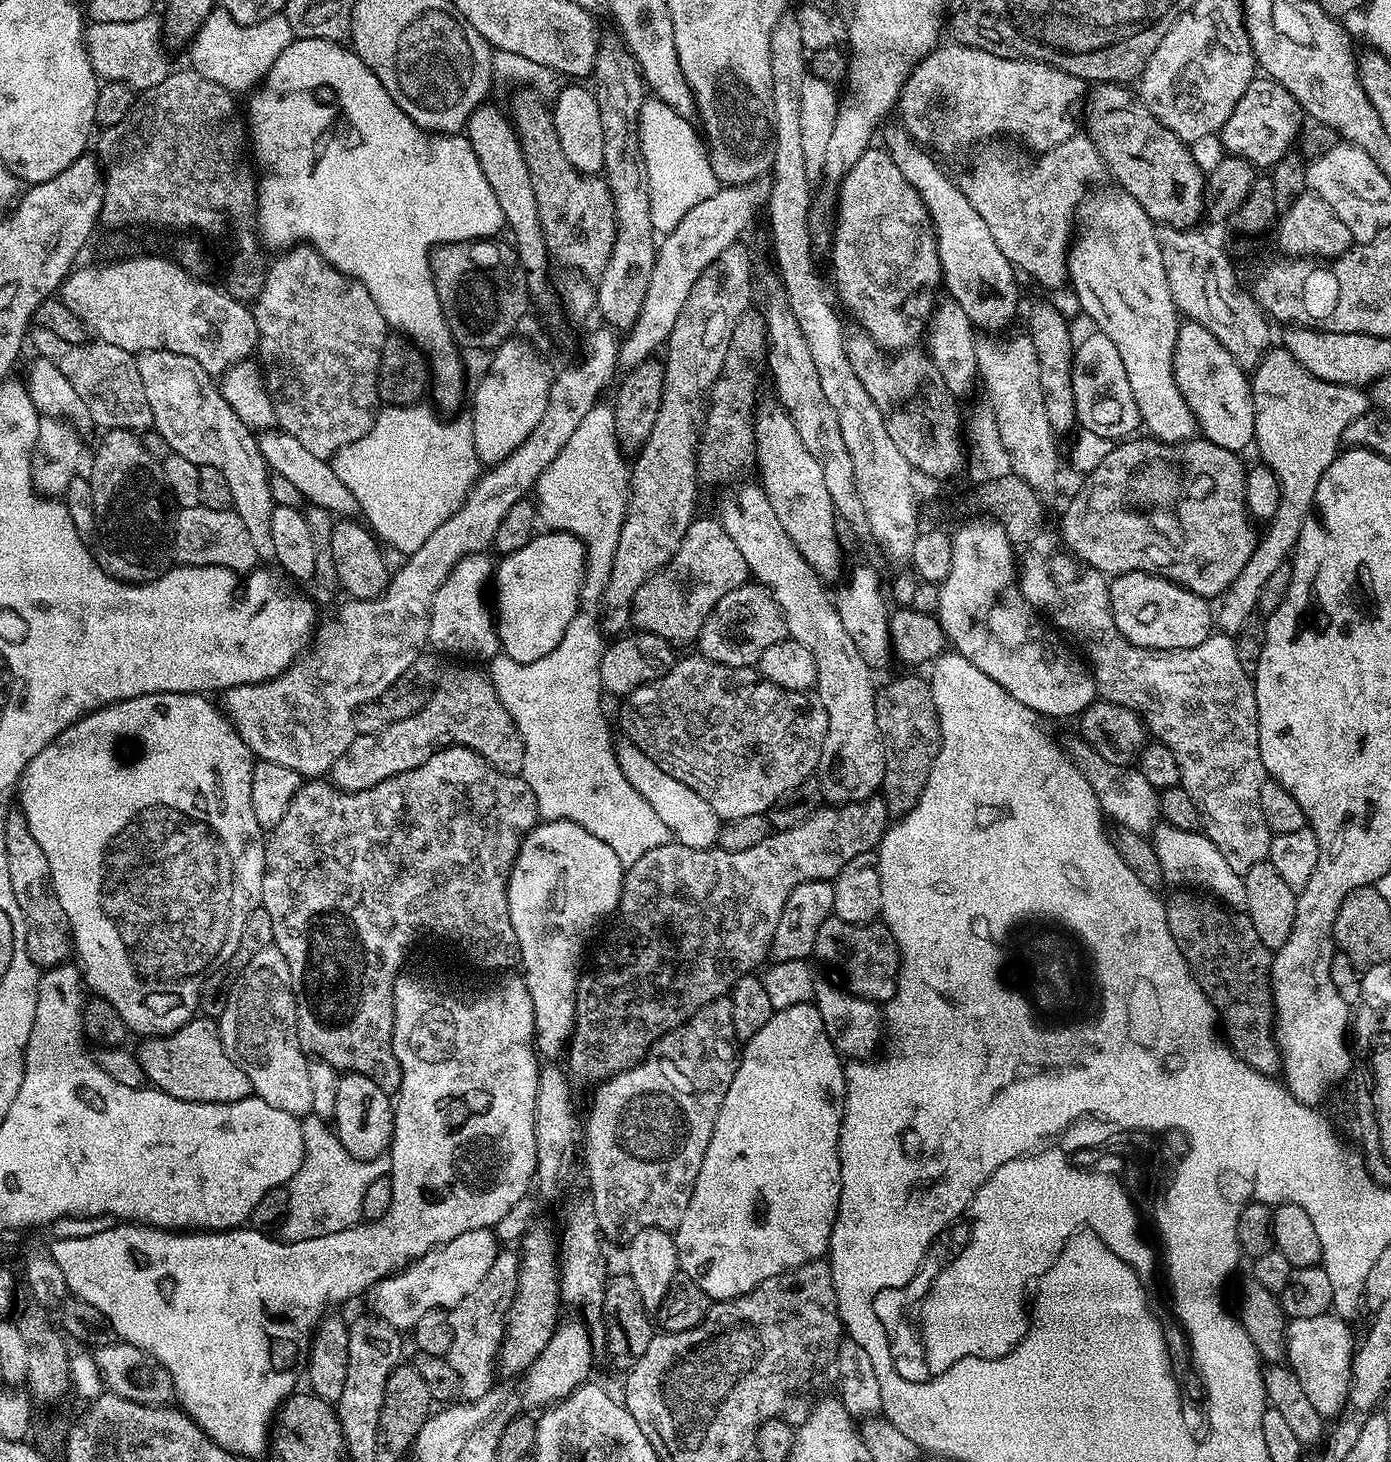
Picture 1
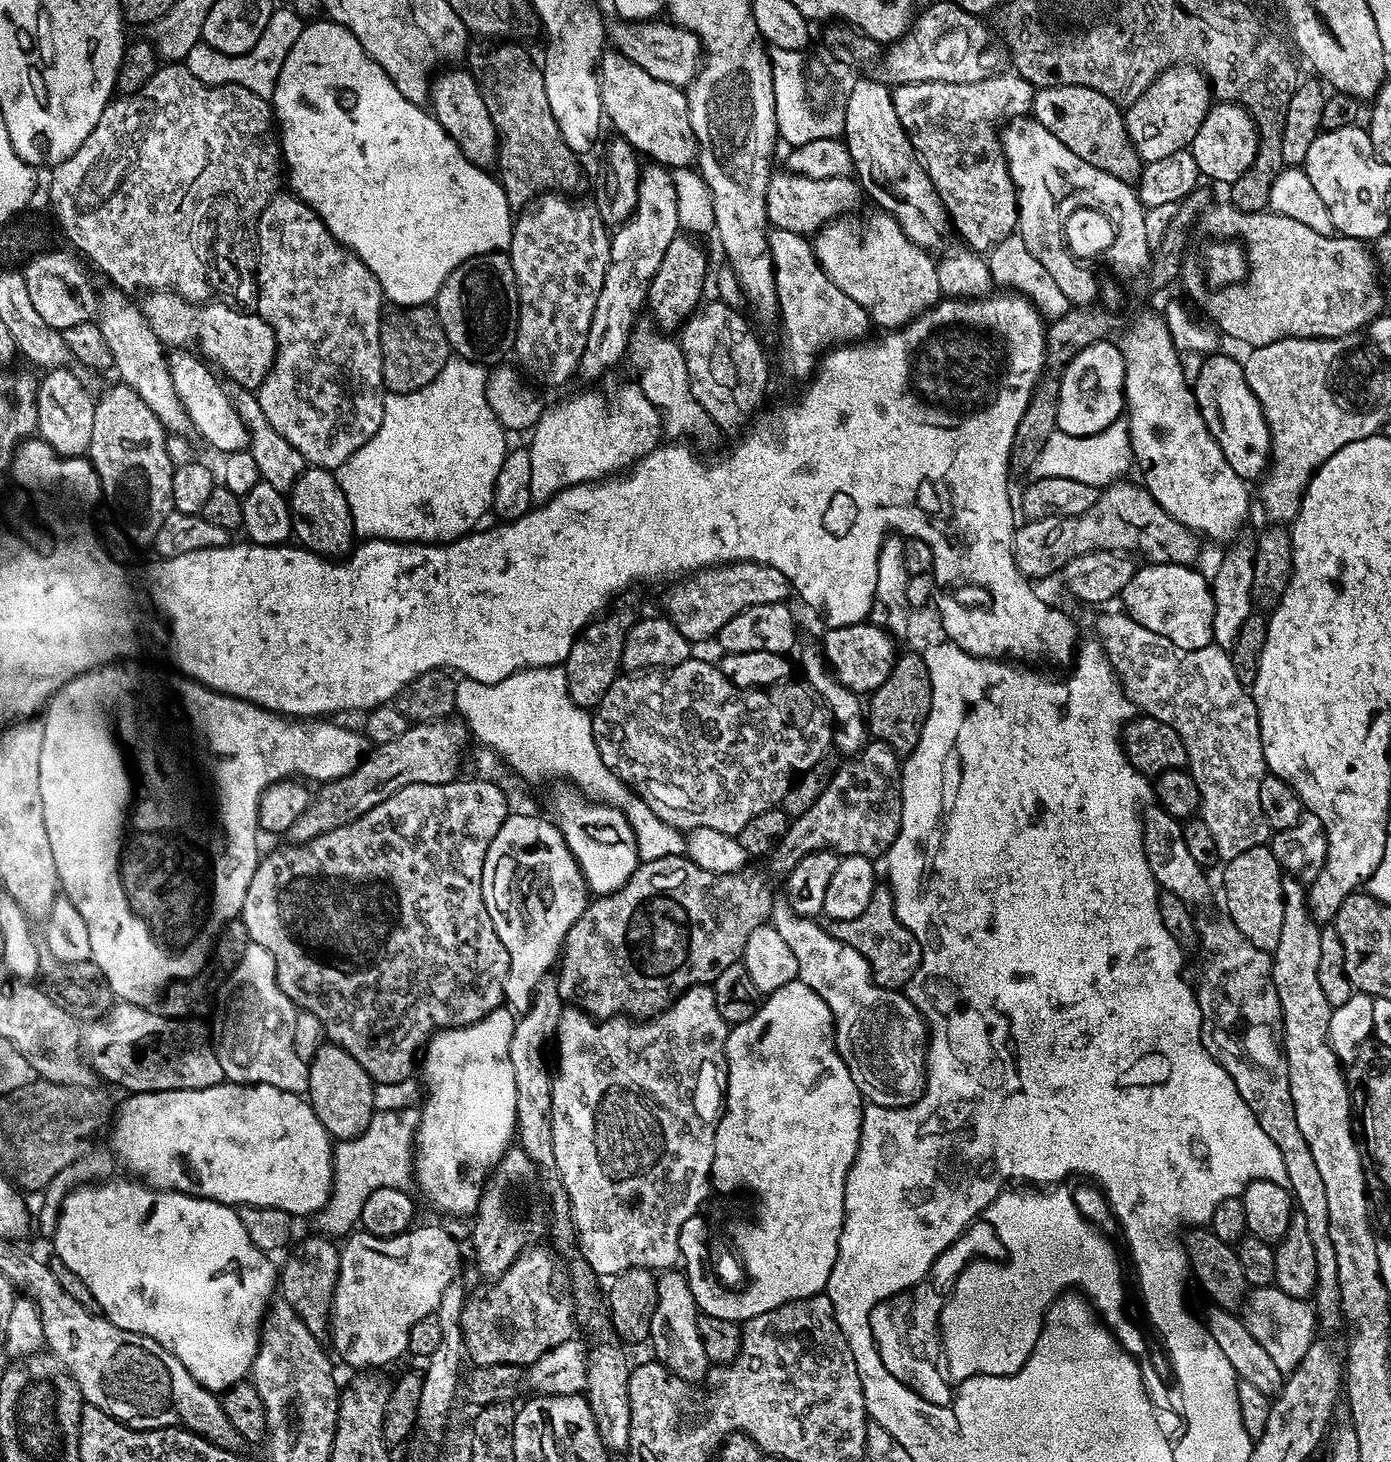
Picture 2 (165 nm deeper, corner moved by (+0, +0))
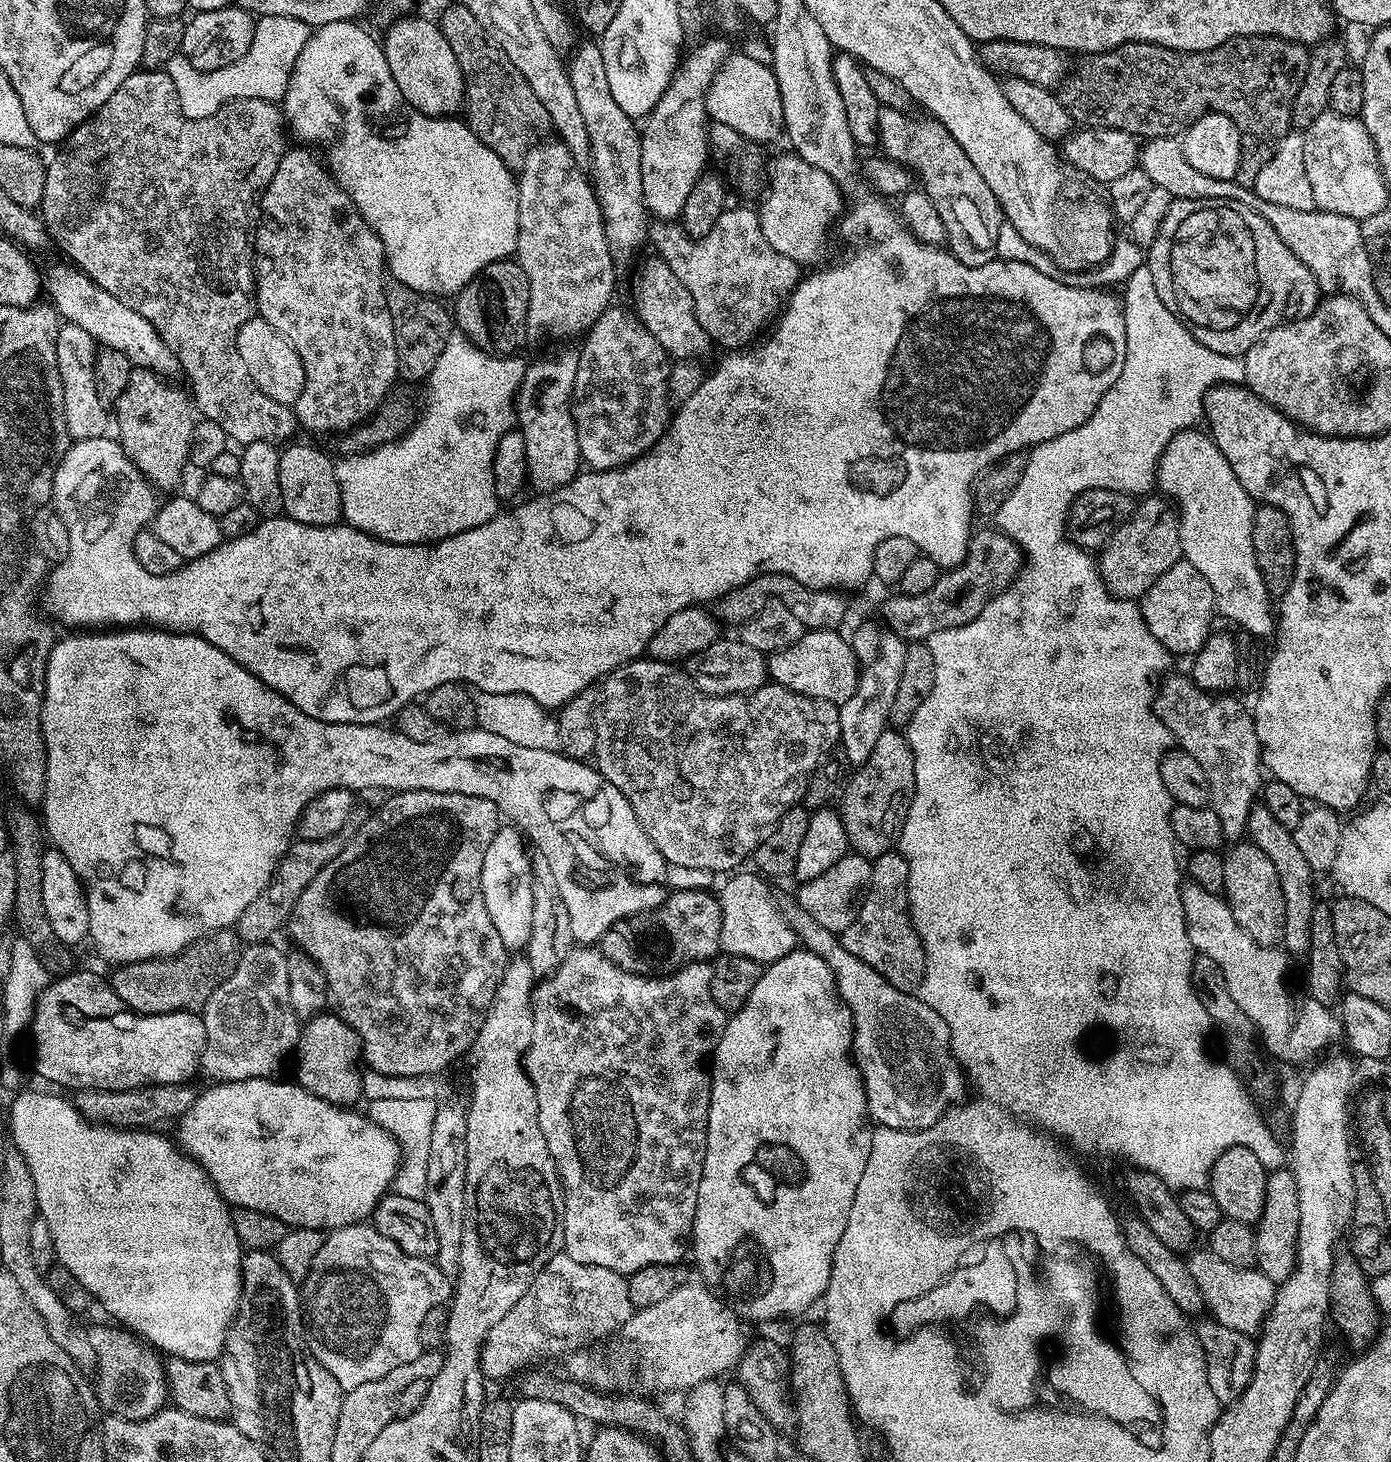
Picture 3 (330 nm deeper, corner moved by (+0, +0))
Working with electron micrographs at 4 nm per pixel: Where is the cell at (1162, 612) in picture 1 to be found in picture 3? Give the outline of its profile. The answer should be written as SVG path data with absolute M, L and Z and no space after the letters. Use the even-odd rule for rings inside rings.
M1182 558L1170 566L1170 570L1166 570L1150 590L1146 590L1138 603L1150 634L1154 634L1154 638L1158 638L1158 642L1177 657L1191 657L1202 650L1204 643L1213 635L1212 616L1216 612L1216 603L1210 582L1206 582L1206 578L1202 578L1202 574L1198 574L1186 559Z

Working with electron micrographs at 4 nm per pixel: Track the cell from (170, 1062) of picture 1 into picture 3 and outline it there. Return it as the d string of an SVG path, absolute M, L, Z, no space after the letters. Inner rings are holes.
M69 971L67 974L60 974L55 977L45 988L41 989L36 997L36 1009L33 1012L33 1020L30 1027L32 1034L32 1060L36 1063L36 1072L44 1080L57 1084L60 1088L97 1088L98 1090L130 1090L131 1088L144 1088L147 1084L186 1084L193 1078L192 1075L202 1068L202 1057L204 1054L204 1043L206 1042L206 1026L203 1015L196 1012L171 1012L170 1014L154 1014L143 1016L140 1012L125 1010L122 998L114 994L111 983L92 972Z

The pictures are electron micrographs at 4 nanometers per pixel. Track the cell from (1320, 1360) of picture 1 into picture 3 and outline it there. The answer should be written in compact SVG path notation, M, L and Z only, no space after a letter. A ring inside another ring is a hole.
M1211 1250L1196 1251L1187 1253L1186 1263L1190 1278L1194 1278L1194 1282L1198 1284L1200 1299L1207 1315L1222 1326L1230 1326L1230 1330L1249 1334L1259 1333L1264 1319L1268 1317L1268 1312L1272 1308L1277 1285L1255 1266L1251 1268L1230 1266L1230 1262L1222 1262L1222 1258L1215 1256Z

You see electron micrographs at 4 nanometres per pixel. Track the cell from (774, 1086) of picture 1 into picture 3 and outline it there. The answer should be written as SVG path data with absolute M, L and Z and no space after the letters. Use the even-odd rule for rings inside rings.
M797 950L778 958L761 971L758 986L750 990L750 998L746 998L743 1006L727 1017L724 1033L710 1057L710 1075L712 1093L708 1111L706 1158L702 1166L702 1182L698 1182L698 1206L690 1241L694 1256L696 1252L699 1279L719 1293L745 1322L776 1320L779 1316L804 1312L815 1300L817 1303L823 1297L830 1282L834 1250L842 1238L842 1230L846 1230L850 1206L854 1206L854 1193L858 1191L858 1182L866 1171L866 1158L870 1158L874 1131L868 1114L864 1079L860 1077L860 1068L852 1050L852 1015L838 994L830 966L826 966L818 954Z

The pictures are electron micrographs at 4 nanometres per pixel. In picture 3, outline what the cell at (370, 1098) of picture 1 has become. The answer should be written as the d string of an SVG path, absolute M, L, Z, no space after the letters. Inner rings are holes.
M325 1010L319 1016L311 1017L301 1027L300 1038L294 1049L295 1060L295 1083L303 1086L310 1094L341 1106L355 1105L355 1100L361 1099L360 1039L350 1026L346 1026L346 1022L342 1022L342 1018L338 1018L331 1011Z

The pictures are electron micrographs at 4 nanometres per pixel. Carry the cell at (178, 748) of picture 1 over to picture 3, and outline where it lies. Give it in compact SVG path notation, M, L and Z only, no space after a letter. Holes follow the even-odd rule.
M133 626L127 630L80 630L75 634L68 635L72 636L64 636L61 640L59 637L53 643L48 665L46 666L46 678L44 679L42 734L44 735L44 751L48 753L48 761L46 762L46 786L44 787L44 799L42 801L42 809L44 808L44 812L42 811L42 824L46 829L47 839L64 855L66 862L70 862L70 866L74 866L74 874L78 874L80 885L84 887L84 897L90 910L88 935L91 943L96 943L97 950L106 959L113 960L111 962L113 965L119 966L130 962L138 962L139 960L158 960L165 956L177 956L187 944L194 943L205 932L215 929L217 926L235 925L239 916L246 910L246 906L249 906L250 902L253 902L254 898L257 898L258 894L261 894L262 890L271 882L271 876L274 874L279 860L283 858L284 852L287 851L294 840L294 833L300 823L300 815L304 805L310 803L314 796L322 794L331 788L344 788L353 794L364 792L367 788L389 788L387 791L392 794L413 792L414 790L434 790L435 792L470 794L474 798L486 798L486 802L494 802L494 806L499 810L501 817L508 818L510 816L513 822L521 828L517 829L530 841L531 847L533 849L536 847L535 851L538 855L546 858L546 862L550 862L550 870L554 874L555 880L558 881L558 891L562 894L562 902L566 902L566 910L570 910L570 930L572 931L573 941L579 942L584 946L595 945L621 920L626 920L629 916L638 916L641 912L657 908L668 897L670 891L667 885L668 864L664 855L658 850L658 846L654 846L654 842L650 842L650 834L646 834L646 830L642 830L642 822L638 822L638 818L634 814L630 802L622 794L622 790L618 790L618 786L614 786L602 773L597 772L591 763L565 756L559 750L551 752L550 750L533 750L530 746L518 746L518 742L510 742L507 738L501 738L499 734L490 734L485 728L479 726L441 735L440 739L434 742L414 742L414 738L406 738L406 734L402 734L395 727L385 726L383 723L327 724L318 718L310 718L306 714L302 714L302 710L298 710L298 706L291 704L282 694L270 690L270 686L266 686L257 676L250 674L250 670L246 670L238 662L234 662L234 658L230 658L230 654L218 650L218 646L206 642L201 636L192 635L191 632L170 632L157 630L151 626Z

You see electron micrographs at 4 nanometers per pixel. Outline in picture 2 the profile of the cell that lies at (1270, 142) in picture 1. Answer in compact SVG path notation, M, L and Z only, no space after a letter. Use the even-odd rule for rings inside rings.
M1216 102L1208 109L1202 126L1198 126L1198 134L1194 134L1190 151L1194 162L1198 162L1201 177L1217 180L1224 186L1230 186L1250 166L1256 157L1260 145L1260 136L1256 133L1256 124L1252 116L1239 104L1231 102Z

